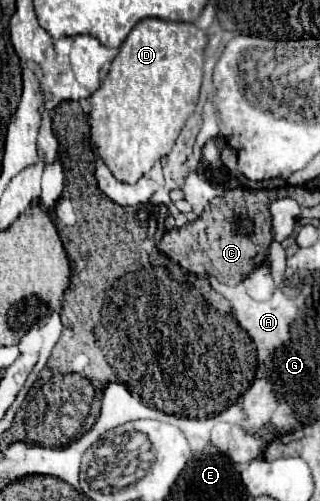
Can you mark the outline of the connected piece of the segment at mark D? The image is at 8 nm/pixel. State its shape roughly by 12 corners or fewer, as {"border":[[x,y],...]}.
{"border":[[143,19],[89,97],[129,185],[197,107],[207,35]]}

